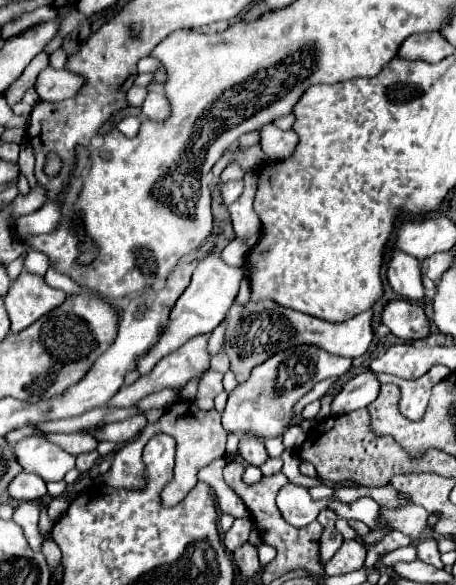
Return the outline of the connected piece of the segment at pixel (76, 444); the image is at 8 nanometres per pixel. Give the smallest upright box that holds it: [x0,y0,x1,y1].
[45,433,97,457]

